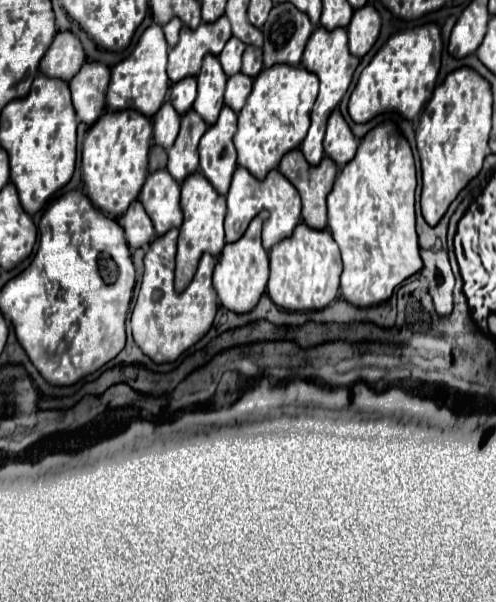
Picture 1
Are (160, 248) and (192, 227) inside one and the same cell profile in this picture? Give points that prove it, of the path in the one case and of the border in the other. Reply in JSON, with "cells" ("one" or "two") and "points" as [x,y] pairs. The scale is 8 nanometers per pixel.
{"cells":"two","points":[[180,229],[175,268],[175,289],[179,293],[183,292],[194,279],[199,261],[205,253],[217,257]]}

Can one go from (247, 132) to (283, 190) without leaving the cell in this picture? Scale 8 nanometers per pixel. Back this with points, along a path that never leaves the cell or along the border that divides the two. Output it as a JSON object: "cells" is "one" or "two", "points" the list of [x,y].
{"cells":"two","points":[[237,167],[246,168],[258,180],[264,180],[272,170],[278,169]]}

